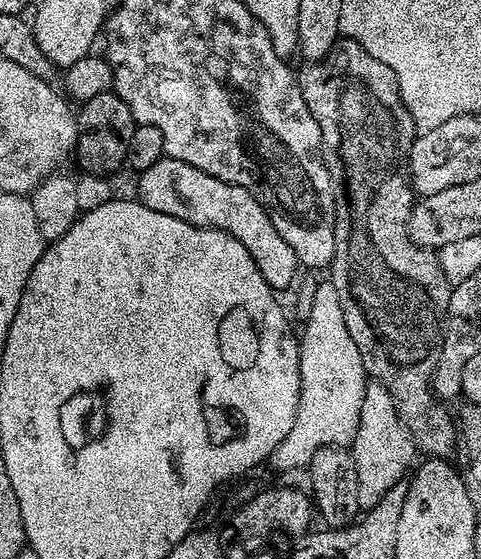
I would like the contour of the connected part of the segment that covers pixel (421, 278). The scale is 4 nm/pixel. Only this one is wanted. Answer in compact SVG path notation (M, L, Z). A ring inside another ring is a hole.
M339 39L337 42L333 44L331 47L331 51L327 56L325 56L322 61L315 61L312 63L302 64L302 69L300 73L299 69L299 84L301 86L301 94L303 95L303 99L307 103L307 107L311 111L311 115L315 115L315 123L319 123L319 131L321 132L321 152L325 154L325 166L327 167L327 171L329 172L329 178L331 179L331 183L333 184L333 194L335 195L335 255L333 256L333 263L331 266L331 280L333 282L333 286L335 287L335 291L339 295L339 307L343 307L343 323L347 323L347 332L350 333L351 339L355 339L355 347L359 347L359 355L361 356L360 368L362 370L366 369L370 374L368 375L372 380L377 381L383 387L387 387L387 392L391 394L391 403L395 403L395 411L399 415L399 419L403 423L403 427L409 434L411 435L411 439L413 440L414 446L418 450L421 449L425 452L424 456L426 458L431 457L440 457L442 459L452 458L453 448L458 448L459 445L459 429L455 424L455 417L449 414L450 406L446 404L446 402L441 401L437 398L437 396L433 393L433 372L435 371L435 363L437 362L437 356L439 355L439 351L441 350L441 339L443 336L443 330L445 328L445 316L447 315L447 311L449 310L449 294L451 292L451 283L447 279L447 275L443 275L443 267L441 266L441 258L438 256L434 250L424 249L423 246L417 245L411 239L411 235L409 234L409 220L411 219L411 211L413 210L415 204L415 194L413 192L413 187L409 179L409 152L411 151L411 147L413 146L413 139L417 136L419 130L416 123L411 119L411 115L407 111L407 107L403 103L403 99L399 95L399 83L395 79L395 71L391 71L391 67L387 67L387 63L379 63L379 59L375 59L375 55L370 55L367 51L363 51L363 47L359 47L359 43L352 39Z

